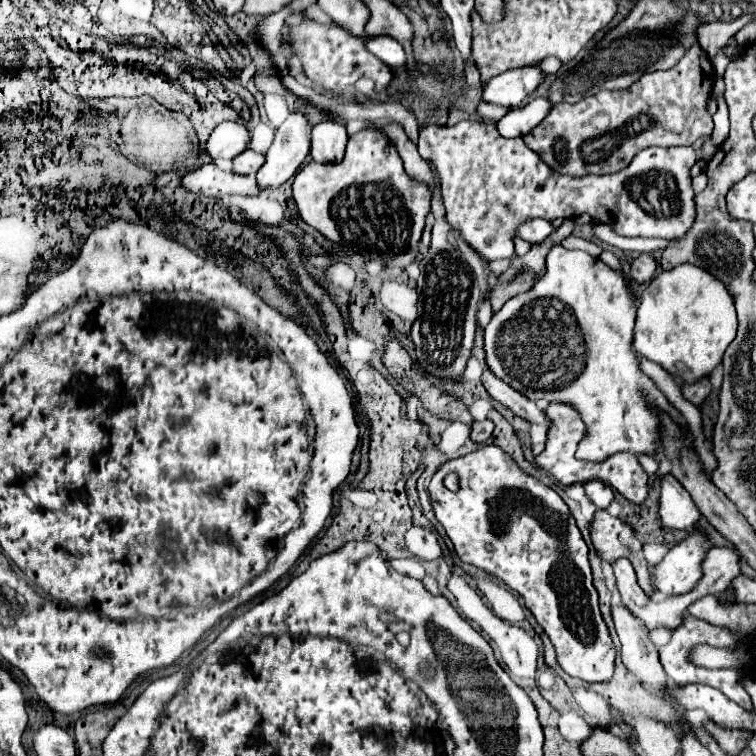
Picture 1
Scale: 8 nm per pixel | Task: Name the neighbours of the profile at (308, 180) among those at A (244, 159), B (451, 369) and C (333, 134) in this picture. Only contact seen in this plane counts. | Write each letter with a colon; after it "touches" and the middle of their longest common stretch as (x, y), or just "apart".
A: apart
B: touches (430, 202)
C: touches (332, 163)

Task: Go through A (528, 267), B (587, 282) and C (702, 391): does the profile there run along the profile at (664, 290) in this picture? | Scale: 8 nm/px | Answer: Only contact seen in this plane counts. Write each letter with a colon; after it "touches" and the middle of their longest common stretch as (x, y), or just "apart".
A: apart
B: touches (633, 327)
C: touches (692, 382)

